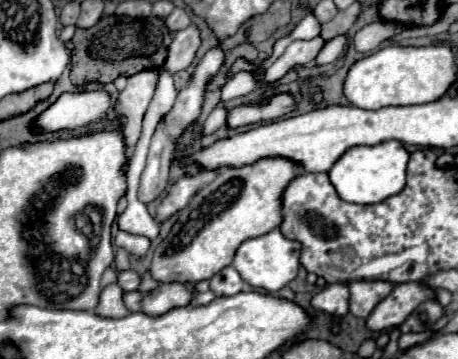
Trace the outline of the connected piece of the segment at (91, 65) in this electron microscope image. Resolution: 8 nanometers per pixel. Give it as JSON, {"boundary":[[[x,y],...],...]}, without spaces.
{"boundary":[[[101,18],[89,30],[77,28],[73,36],[73,60],[71,60],[71,82],[75,86],[83,86],[87,82],[109,84],[117,76],[133,76],[141,70],[159,68],[165,62],[169,32],[167,28],[155,20],[127,20],[127,18]]]}

